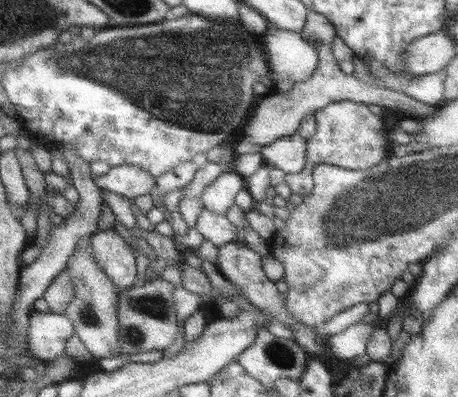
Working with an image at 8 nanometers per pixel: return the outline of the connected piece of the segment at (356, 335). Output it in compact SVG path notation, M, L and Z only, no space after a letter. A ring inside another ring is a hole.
M389 318L382 319L381 322L375 325L359 322L348 327L338 335L330 336L326 339L329 354L346 362L351 362L355 357L364 356L371 334L373 334L376 329L387 327L388 320Z

